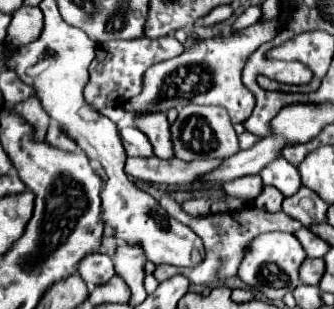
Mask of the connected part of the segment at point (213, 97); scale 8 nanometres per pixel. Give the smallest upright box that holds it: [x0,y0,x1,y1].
[125,19,279,123]

